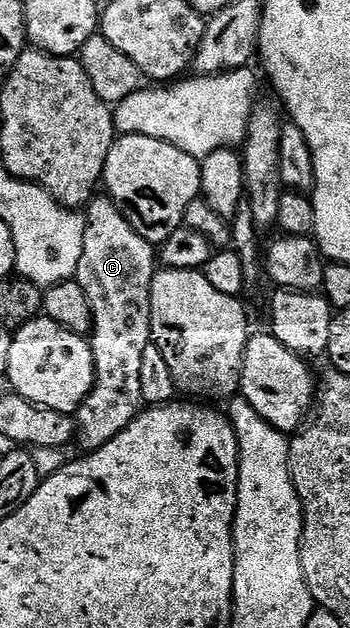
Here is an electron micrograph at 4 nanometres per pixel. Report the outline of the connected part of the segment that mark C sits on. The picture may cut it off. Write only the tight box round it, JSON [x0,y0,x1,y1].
[74,197,157,452]

